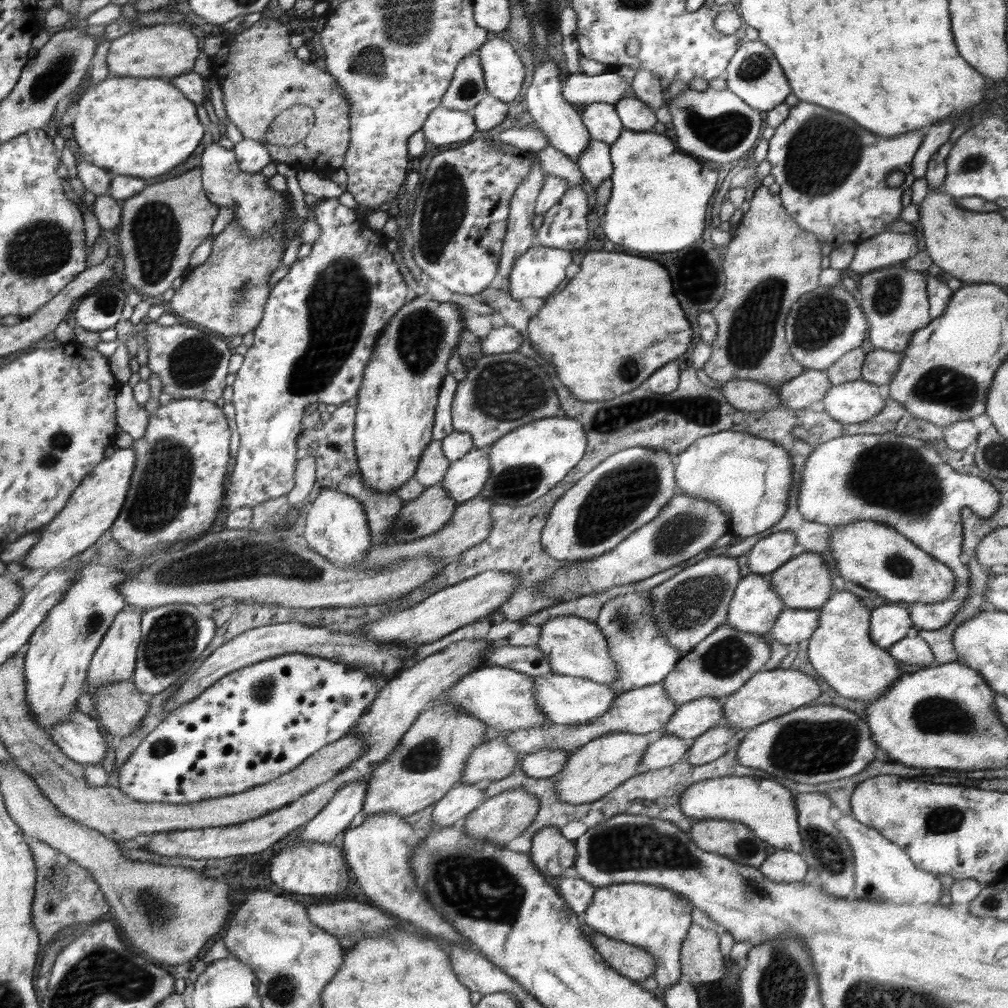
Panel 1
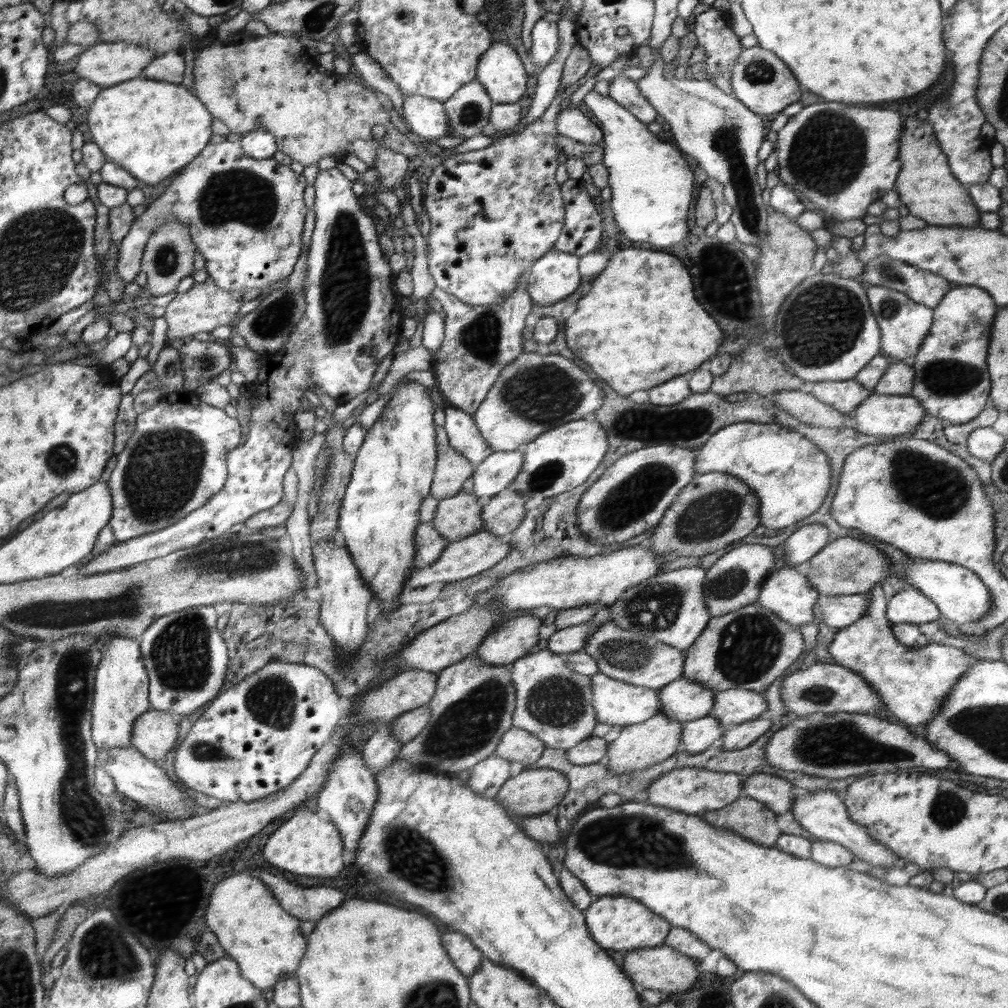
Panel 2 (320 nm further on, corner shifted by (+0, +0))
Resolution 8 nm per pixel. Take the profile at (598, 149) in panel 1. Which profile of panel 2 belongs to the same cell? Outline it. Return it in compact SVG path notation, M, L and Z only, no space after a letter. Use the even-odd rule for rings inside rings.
M576 106L562 110L561 115L558 116L557 131L562 136L568 136L568 138L572 138L572 140L589 147L604 140L604 133L600 125L592 122Z

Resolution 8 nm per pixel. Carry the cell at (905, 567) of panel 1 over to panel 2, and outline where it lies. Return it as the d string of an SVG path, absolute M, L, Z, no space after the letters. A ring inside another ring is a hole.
M911 558L910 562L903 570L903 576L901 576L903 581L908 587L919 590L932 600L938 606L940 614L948 621L952 620L955 625L976 622L986 616L991 609L993 604L988 587L975 572L959 564L946 563L942 560Z

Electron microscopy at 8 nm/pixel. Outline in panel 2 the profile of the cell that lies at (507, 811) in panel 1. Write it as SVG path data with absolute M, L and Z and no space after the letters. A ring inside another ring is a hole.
M531 767L506 781L494 799L502 803L512 816L540 816L553 812L568 793L569 780L564 774L548 768Z

